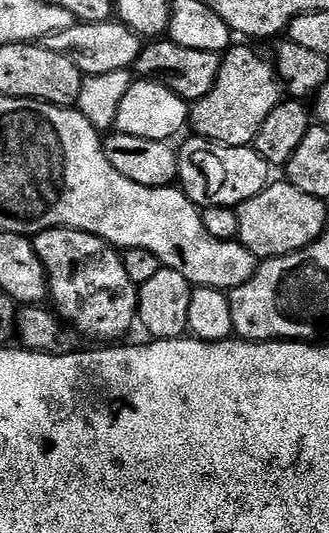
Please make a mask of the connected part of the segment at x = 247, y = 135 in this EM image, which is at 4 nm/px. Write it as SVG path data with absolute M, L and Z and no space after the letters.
M230 46L224 52L219 77L209 93L196 100L191 107L191 127L202 139L222 143L228 147L248 147L267 121L271 109L281 102L283 87L277 77L276 66L269 63L253 47Z

